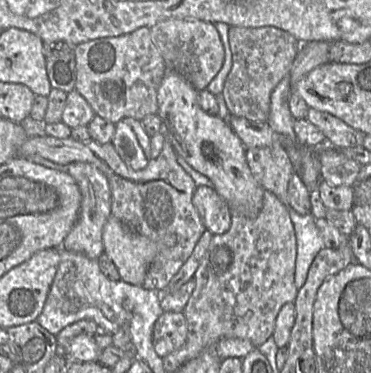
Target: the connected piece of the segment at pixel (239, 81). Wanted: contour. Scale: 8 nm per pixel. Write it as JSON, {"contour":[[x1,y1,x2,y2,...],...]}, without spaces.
{"contour":[[230,26,228,37,232,66,221,92,228,111,237,117,267,123,271,94,289,73,302,43,288,32,273,26,256,28]]}

